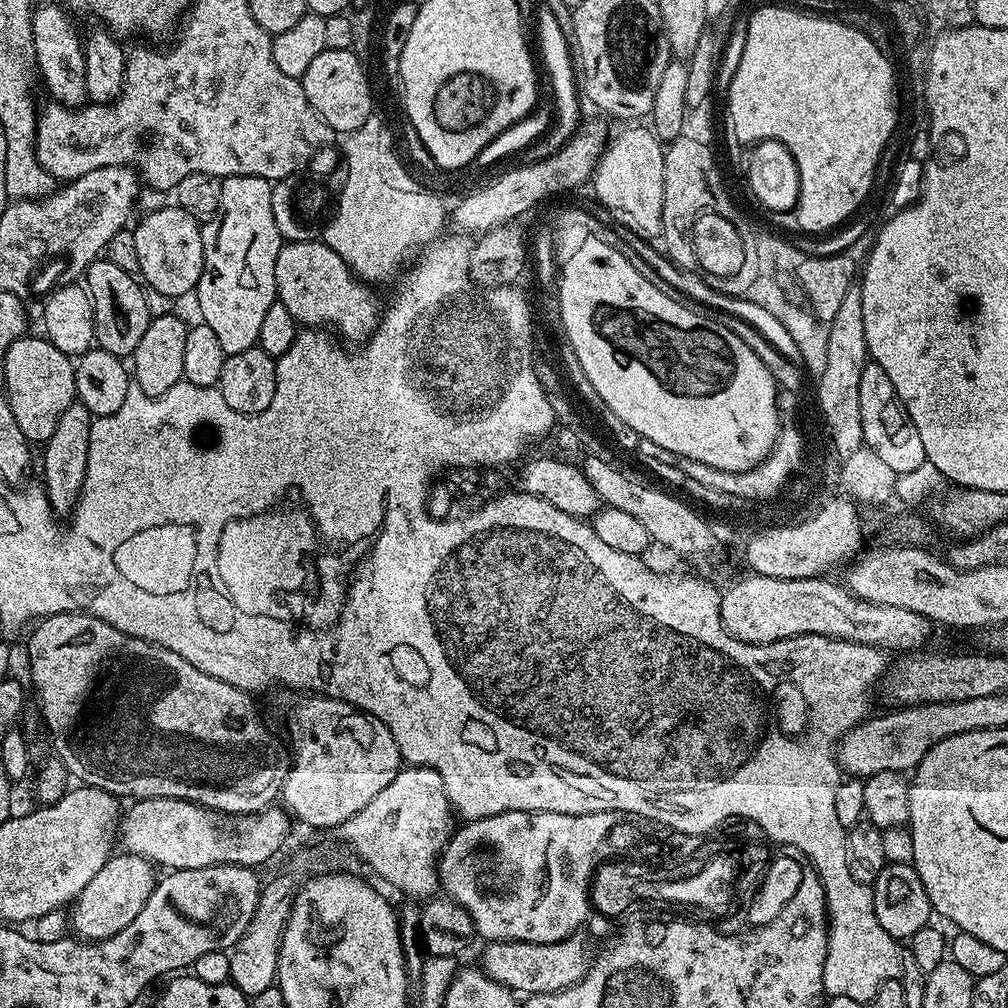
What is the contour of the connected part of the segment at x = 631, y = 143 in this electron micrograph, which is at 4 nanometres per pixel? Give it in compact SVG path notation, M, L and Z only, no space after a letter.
M628 126L616 141L609 143L596 164L590 184L596 187L600 204L621 224L649 242L662 233L662 170L665 145L647 127Z

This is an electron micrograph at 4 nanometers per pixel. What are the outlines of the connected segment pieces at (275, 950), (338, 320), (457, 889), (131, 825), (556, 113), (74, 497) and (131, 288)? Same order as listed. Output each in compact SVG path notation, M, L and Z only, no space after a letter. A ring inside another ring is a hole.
M324 848L321 852L298 861L293 872L284 873L273 884L263 885L260 901L254 910L254 918L250 918L250 926L246 926L246 934L242 934L242 938L235 948L231 949L228 957L231 983L235 984L238 990L242 990L244 996L254 997L277 983L276 971L280 957L280 940L284 937L284 928L292 913L292 901L302 881L309 874L338 872L345 867L344 856L339 852L341 849L336 848Z
M323 239L281 243L278 262L274 262L274 278L278 302L286 306L290 314L294 314L297 325L312 330L341 332L349 340L349 345L360 346L380 323L382 304L368 289L371 287L362 282L348 263L334 254Z
M503 812L487 816L481 820L469 820L463 826L453 831L444 852L440 856L440 888L445 892L447 899L460 904L470 914L476 927L476 936L484 942L530 942L531 944L553 944L565 940L567 936L579 933L580 923L590 915L589 884L597 868L596 848L604 844L604 839L617 827L618 816L615 812L599 812L598 814L554 814L553 812Z
M145 795L144 800L140 800L137 804L127 805L126 811L121 815L120 826L118 829L118 844L127 855L141 856L146 858L154 866L159 866L164 870L177 872L178 870L202 870L206 866L218 866L219 864L237 864L239 868L250 868L253 870L259 869L259 864L264 864L284 843L288 840L288 835L292 832L292 824L294 820L291 815L283 807L273 806L265 808L262 812L251 812L245 816L233 816L227 812L215 812L212 808L203 808L200 804L195 804L189 800L179 800L178 798L170 798L169 796L149 796Z
M548 6L539 8L536 14L536 36L538 38L538 58L540 61L543 73L544 70L550 82L552 90L552 98L550 98L553 107L553 125L548 131L525 149L518 156L519 165L532 165L538 161L545 160L560 149L566 141L572 137L573 133L579 131L580 117L580 95L578 85L576 83L574 58L571 54L571 45L567 36L565 27L564 30L555 14Z
M78 402L66 406L62 418L58 418L58 427L50 438L44 441L44 484L42 490L48 495L48 505L57 517L71 517L86 478L86 462L90 458L90 426L93 414Z
M97 258L86 269L86 287L94 310L95 343L115 356L131 357L138 342L142 342L142 334L146 334L150 319L148 300L144 297L145 289L141 281L133 273L122 270L122 266L114 266L114 262L106 258Z

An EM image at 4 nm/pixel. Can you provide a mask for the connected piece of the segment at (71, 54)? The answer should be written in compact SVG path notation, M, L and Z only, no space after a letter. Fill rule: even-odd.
M37 3L32 9L32 41L36 55L35 71L38 73L39 79L40 76L44 79L44 88L52 95L49 97L57 104L65 104L67 108L78 109L89 103L86 94L86 58L81 33L76 33L71 18L73 19L63 7L55 8L52 4Z

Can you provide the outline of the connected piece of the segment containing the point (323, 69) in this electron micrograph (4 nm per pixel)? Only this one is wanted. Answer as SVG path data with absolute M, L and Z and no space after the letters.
M325 48L310 66L306 66L306 74L302 77L302 83L306 90L306 98L310 106L319 114L328 125L332 127L333 133L351 134L357 132L367 120L373 119L372 102L374 103L374 85L369 80L369 69L364 69L365 61L357 56L351 48L346 50L330 50Z

